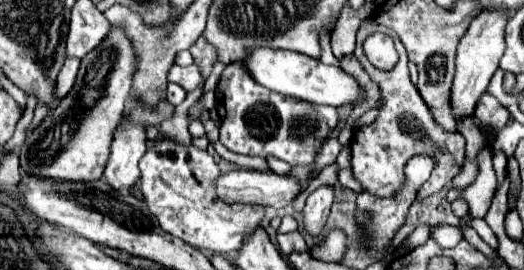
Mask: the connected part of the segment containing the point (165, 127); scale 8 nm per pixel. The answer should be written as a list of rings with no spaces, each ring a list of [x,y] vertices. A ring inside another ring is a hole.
[[[202,81],[202,85],[200,87],[196,87],[194,91],[190,91],[188,95],[186,95],[186,99],[178,105],[178,107],[174,107],[174,113],[172,113],[172,117],[170,119],[164,119],[162,123],[160,123],[160,133],[166,137],[166,139],[172,139],[172,141],[178,141],[178,143],[182,143],[182,145],[190,145],[190,141],[192,141],[192,135],[188,133],[188,107],[202,95],[202,87],[204,87],[204,81]]]

